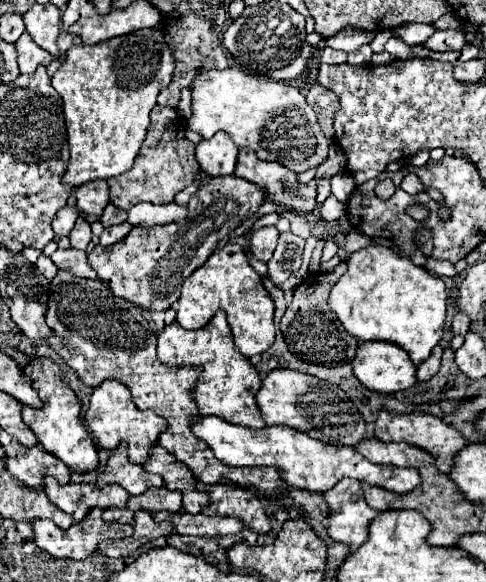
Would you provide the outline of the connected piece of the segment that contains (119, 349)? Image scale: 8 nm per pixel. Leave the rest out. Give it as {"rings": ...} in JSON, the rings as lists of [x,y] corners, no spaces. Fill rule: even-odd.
{"rings":[[[57,270],[55,278],[49,282],[45,322],[59,340],[59,344],[53,344],[53,350],[77,372],[83,384],[93,388],[107,378],[117,378],[131,390],[135,406],[139,410],[153,410],[159,416],[167,418],[168,428],[159,436],[157,444],[173,454],[179,462],[187,464],[199,482],[217,484],[217,480],[225,478],[239,486],[249,486],[265,492],[267,496],[287,492],[289,486],[279,478],[279,472],[275,468],[265,468],[265,472],[257,472],[255,468],[233,468],[221,464],[213,456],[213,450],[203,440],[191,434],[189,424],[199,416],[197,404],[191,398],[191,388],[195,388],[201,368],[167,368],[167,364],[161,364],[155,354],[155,334],[149,328],[147,320],[143,320],[141,308],[137,308],[129,300],[113,296],[103,280],[81,280],[71,272]],[[75,340],[83,340],[83,366],[75,366]]]}

